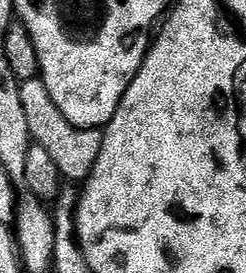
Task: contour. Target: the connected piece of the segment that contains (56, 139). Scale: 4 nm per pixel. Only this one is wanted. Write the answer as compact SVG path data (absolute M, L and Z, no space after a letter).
M39 78L21 81L19 98L23 101L30 141L43 146L43 150L47 150L47 154L51 154L51 158L59 166L59 174L66 181L84 182L88 180L91 170L95 170L99 150L103 150L102 129L80 128L67 122L67 118L63 118L63 110L59 110L59 106L55 106L55 98L51 98L47 86Z

